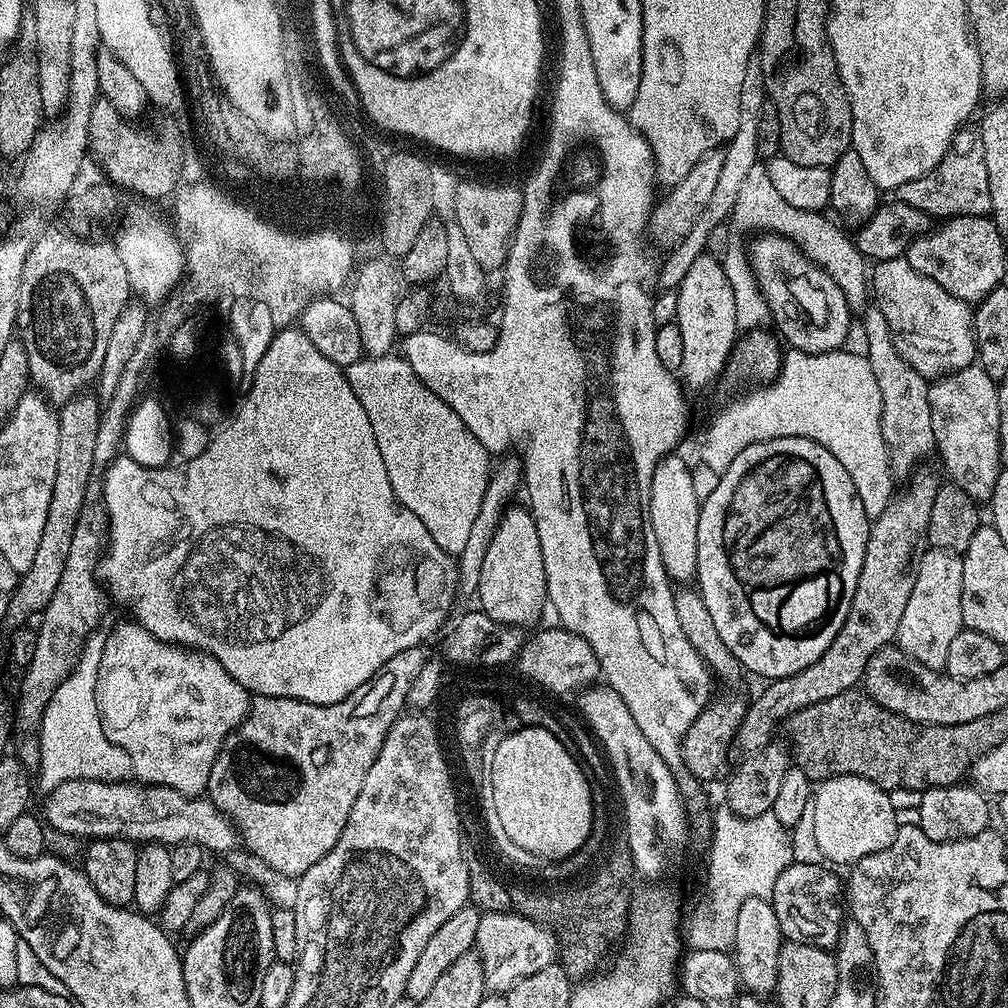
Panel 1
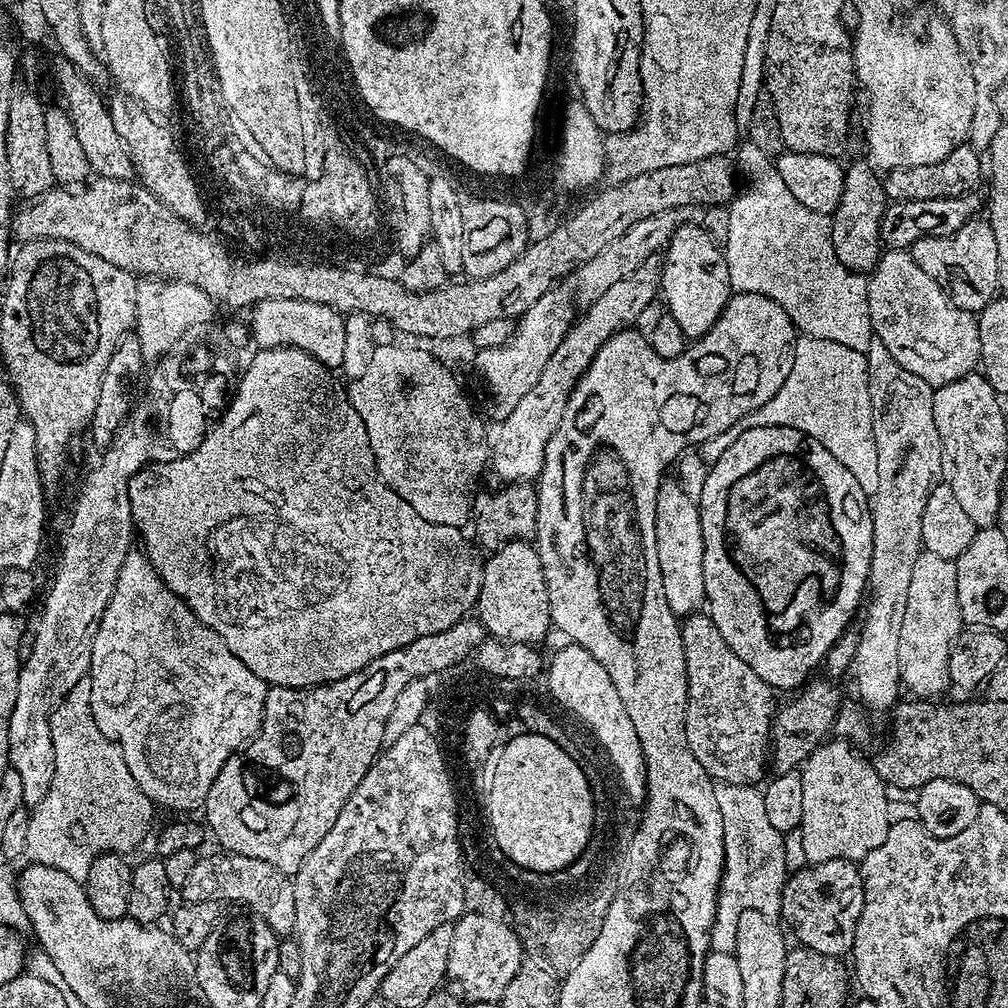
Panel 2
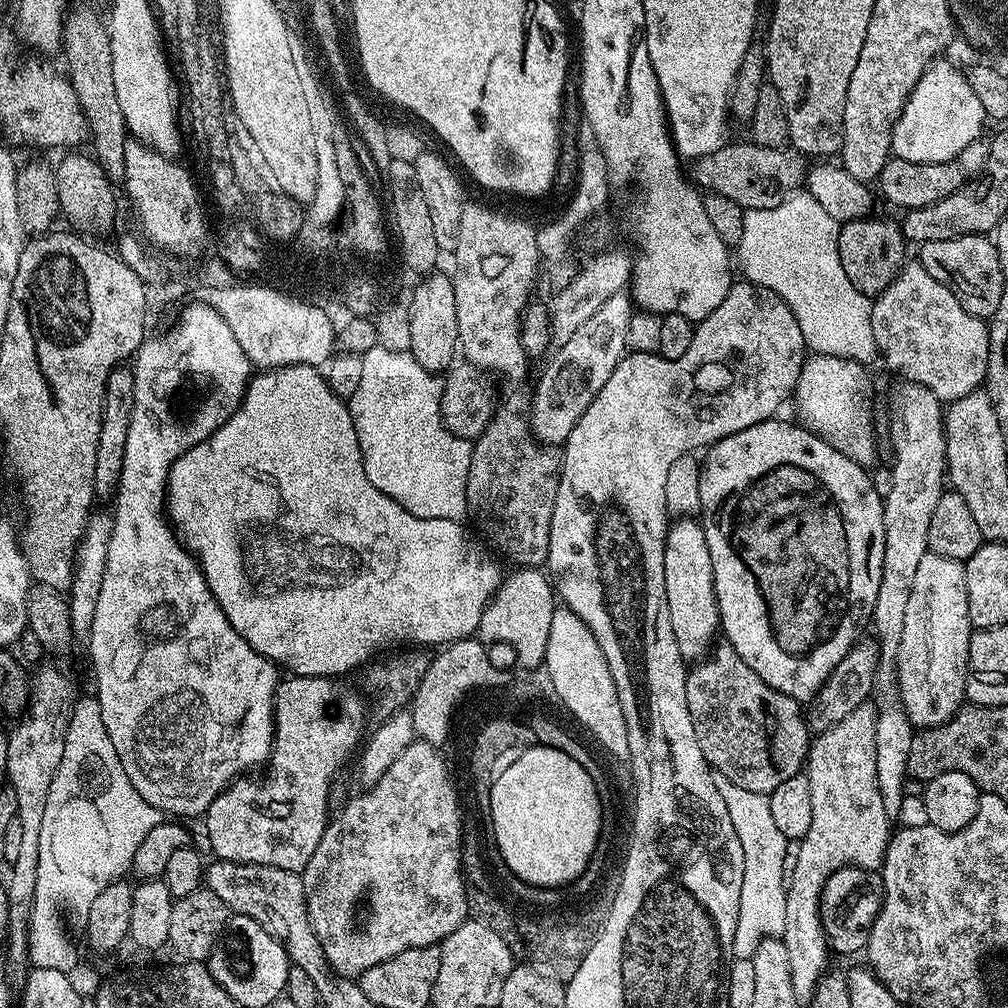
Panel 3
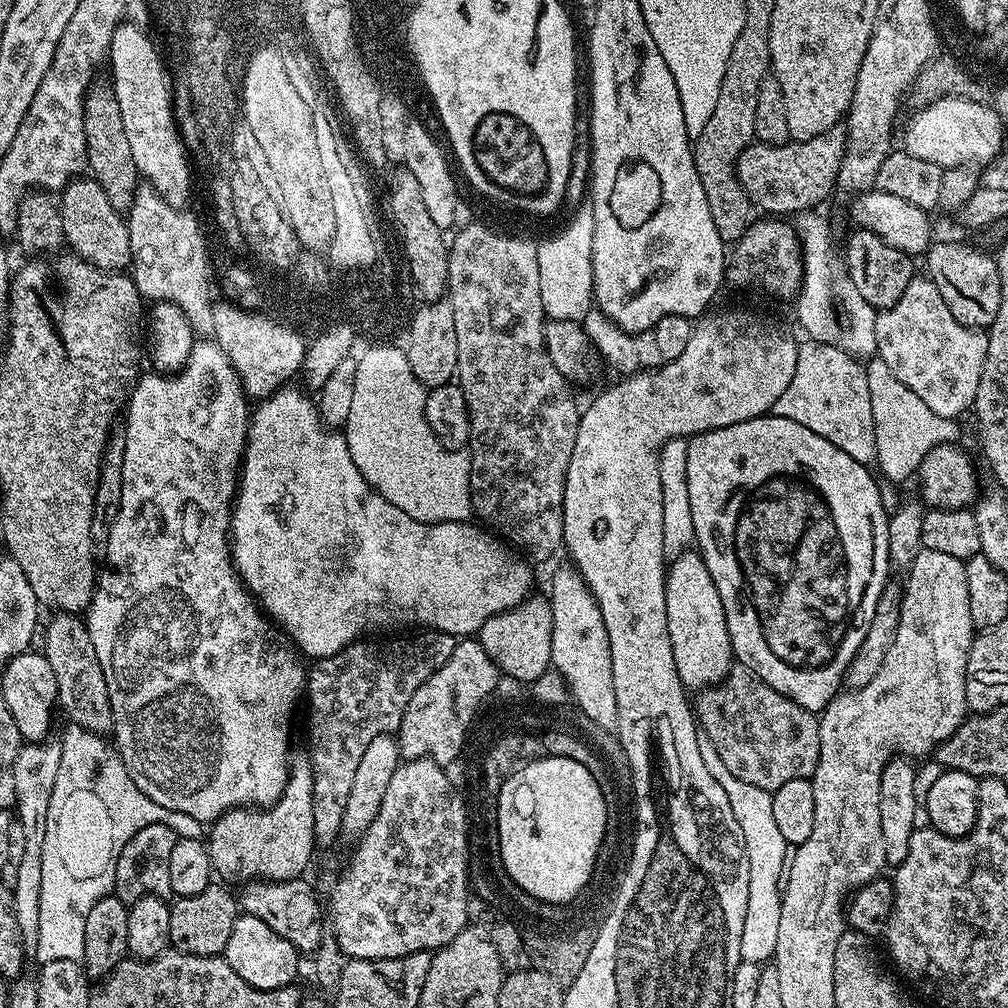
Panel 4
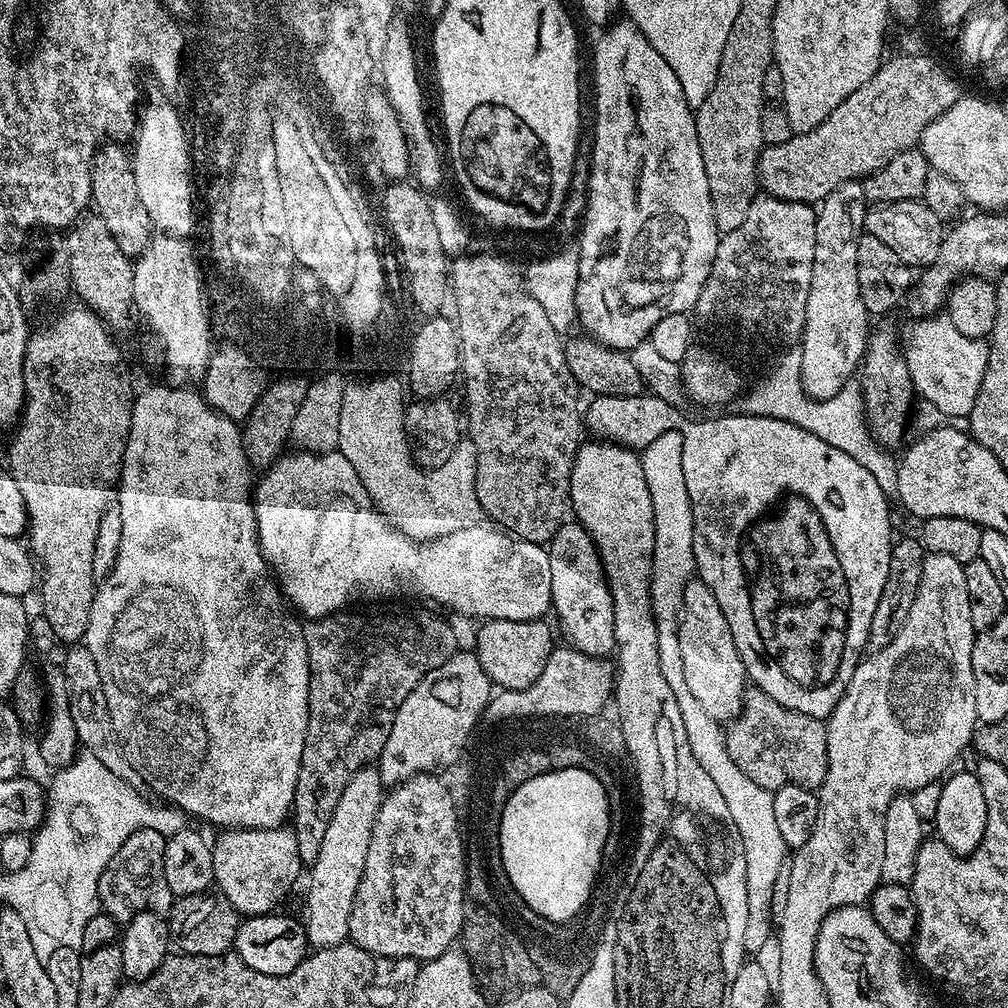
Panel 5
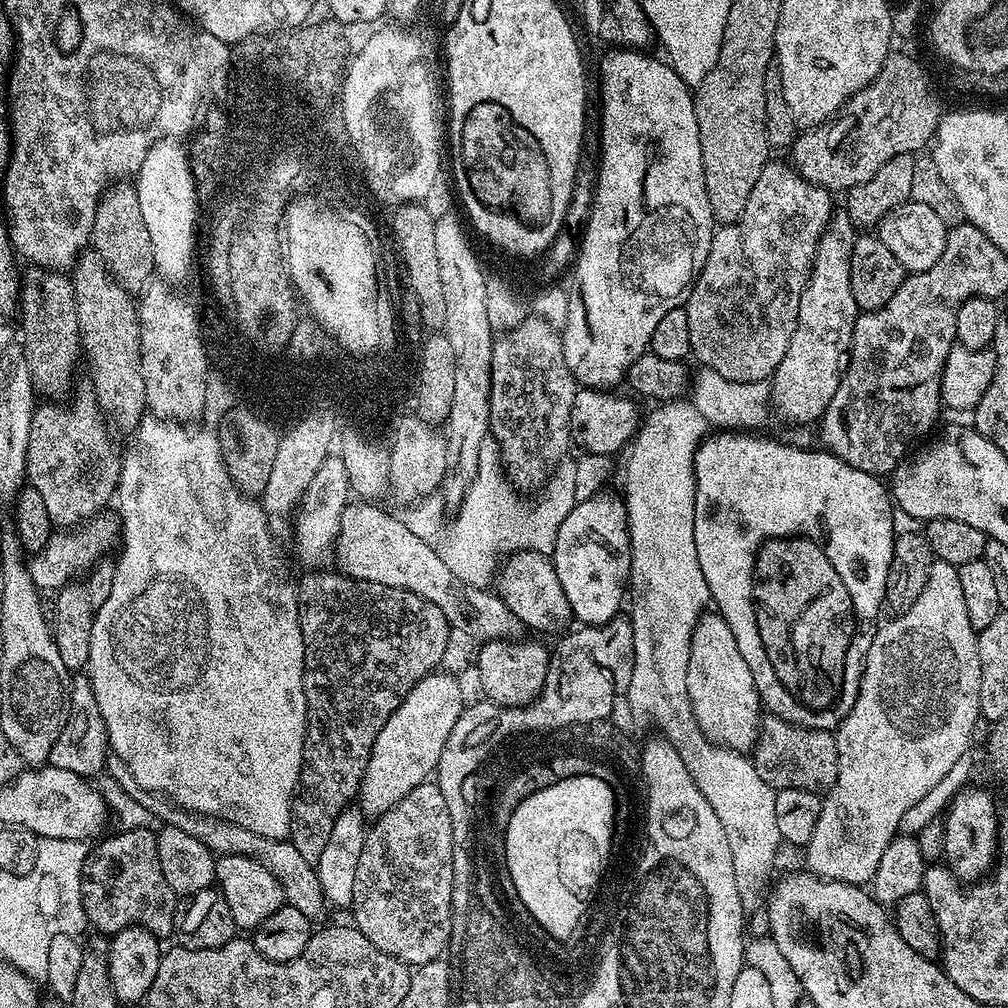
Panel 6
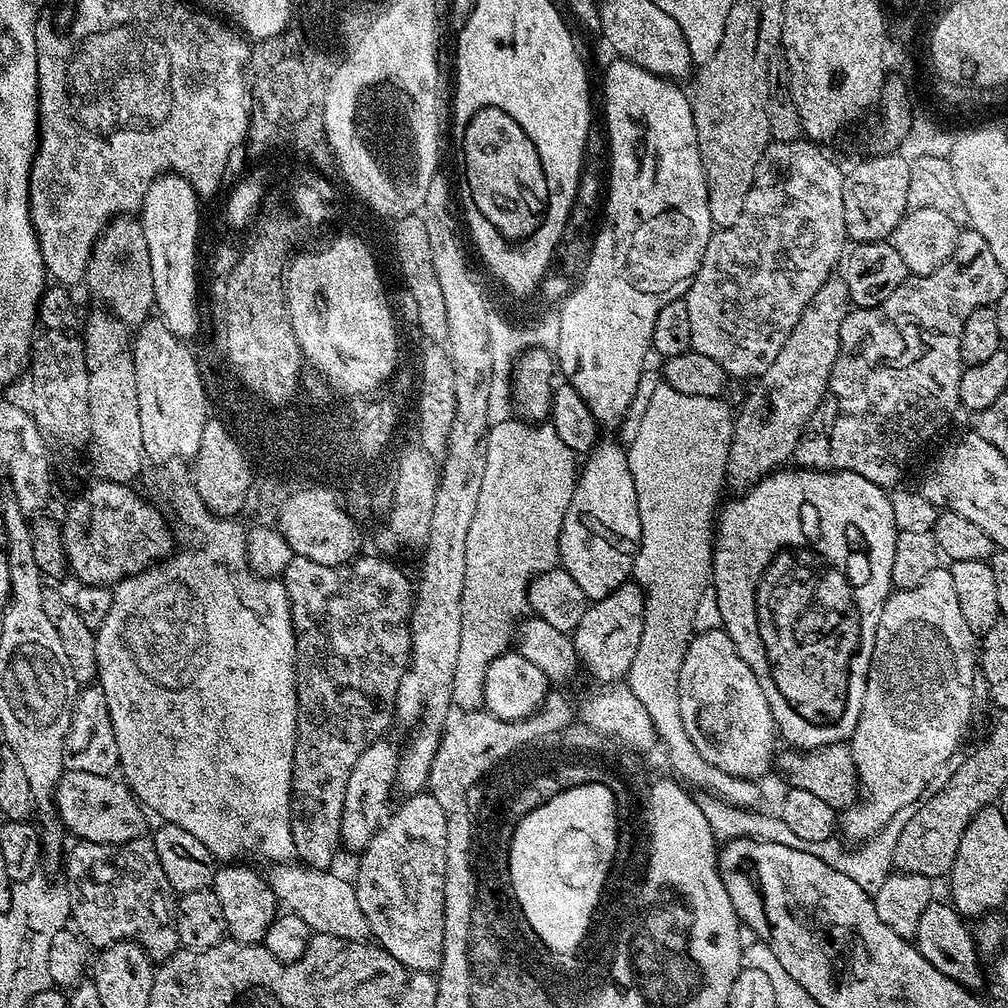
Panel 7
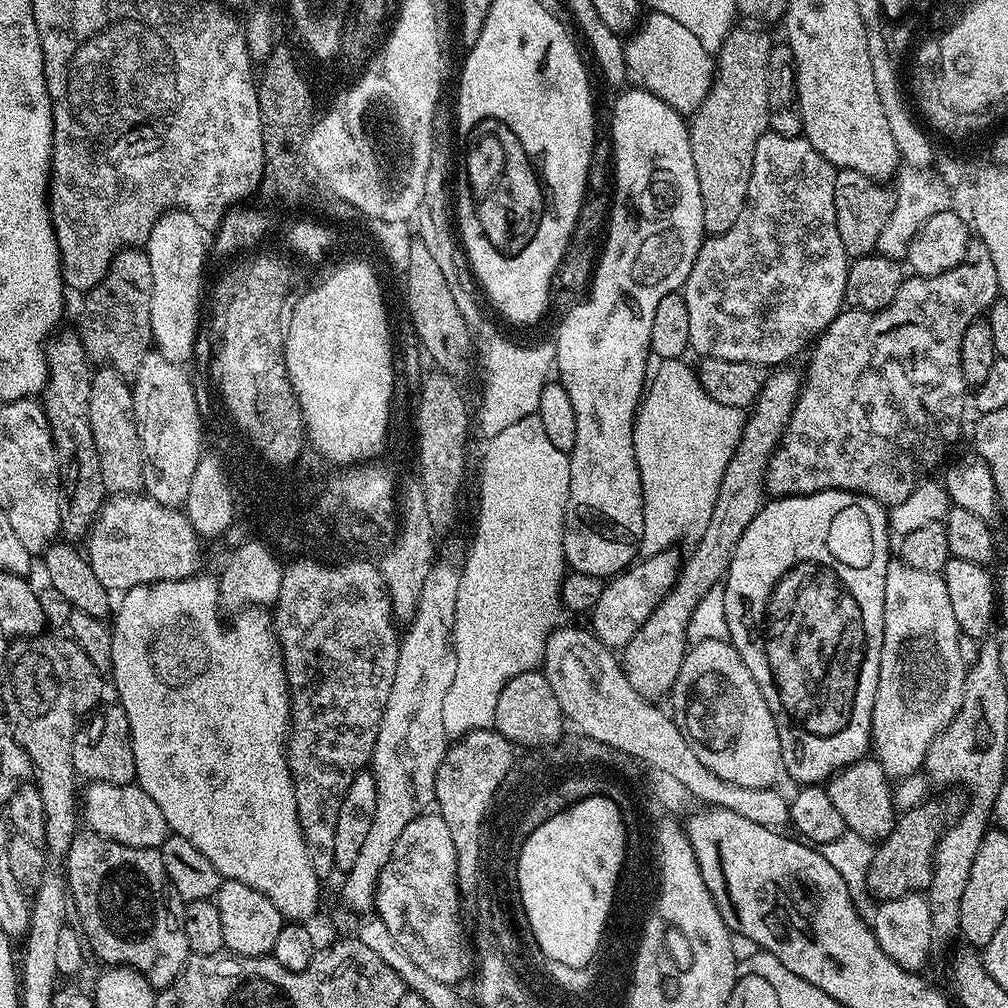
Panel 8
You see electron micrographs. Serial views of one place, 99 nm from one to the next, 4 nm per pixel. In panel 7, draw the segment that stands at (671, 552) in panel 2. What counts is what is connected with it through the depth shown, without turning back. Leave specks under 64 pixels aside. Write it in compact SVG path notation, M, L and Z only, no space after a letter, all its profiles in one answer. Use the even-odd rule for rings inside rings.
M723 628L709 632L696 632L688 644L686 654L682 658L682 670L678 674L678 710L682 714L682 726L694 742L698 754L710 766L722 770L731 776L743 780L759 781L773 767L778 755L778 733L774 714L770 714L770 702L766 702L766 694L762 694L762 686L758 686L758 678L754 678L754 670L738 654L734 642Z

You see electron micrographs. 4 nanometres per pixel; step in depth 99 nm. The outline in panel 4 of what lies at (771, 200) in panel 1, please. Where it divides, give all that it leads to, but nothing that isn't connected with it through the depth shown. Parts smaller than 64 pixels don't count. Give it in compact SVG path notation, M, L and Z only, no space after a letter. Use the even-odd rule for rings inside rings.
M809 210L801 213L794 222L794 227L799 234L804 262L803 286L800 287L800 293L795 301L798 320L806 332L804 334L809 339L824 343L839 342L844 351L857 358L871 357L875 355L877 346L877 338L874 335L877 309L872 308L856 292L845 291L842 302L844 322L841 326L835 306L838 278L834 266L838 264L838 256L834 254L832 230L827 220L820 214L817 211Z

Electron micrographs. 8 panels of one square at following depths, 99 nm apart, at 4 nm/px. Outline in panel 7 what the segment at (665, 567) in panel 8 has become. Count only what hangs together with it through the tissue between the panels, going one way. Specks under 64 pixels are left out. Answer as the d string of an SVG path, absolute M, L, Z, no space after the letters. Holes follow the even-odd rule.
M626 582L608 591L606 598L589 603L586 614L582 614L582 622L578 622L575 632L571 633L576 659L583 671L605 683L623 681L634 662L634 654L638 654L643 625L644 591L635 582Z

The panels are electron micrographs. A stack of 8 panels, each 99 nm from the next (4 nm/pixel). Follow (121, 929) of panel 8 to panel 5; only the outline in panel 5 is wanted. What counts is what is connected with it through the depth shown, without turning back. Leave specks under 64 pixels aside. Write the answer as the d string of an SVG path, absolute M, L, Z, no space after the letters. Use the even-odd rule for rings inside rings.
M143 828L126 842L110 858L110 862L102 870L98 882L100 907L105 913L117 922L126 922L140 912L158 912L168 914L174 903L170 886L166 886L166 870L164 869L164 851L166 850L166 837L158 834L158 830Z

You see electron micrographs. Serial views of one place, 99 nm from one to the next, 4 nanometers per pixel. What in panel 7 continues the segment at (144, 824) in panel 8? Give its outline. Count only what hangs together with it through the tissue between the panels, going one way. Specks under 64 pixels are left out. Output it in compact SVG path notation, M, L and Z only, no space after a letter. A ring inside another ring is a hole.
M65 771L56 787L56 813L76 840L99 844L125 844L141 839L144 832L145 809L127 784L112 776Z

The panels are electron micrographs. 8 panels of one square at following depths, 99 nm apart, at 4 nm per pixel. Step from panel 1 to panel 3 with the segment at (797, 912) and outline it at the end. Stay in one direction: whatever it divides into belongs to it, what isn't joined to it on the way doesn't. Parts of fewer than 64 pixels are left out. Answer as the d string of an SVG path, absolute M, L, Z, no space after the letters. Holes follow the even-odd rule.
M839 868L826 882L820 895L820 922L833 953L856 952L868 943L868 930L878 918L884 901L884 879L871 868Z

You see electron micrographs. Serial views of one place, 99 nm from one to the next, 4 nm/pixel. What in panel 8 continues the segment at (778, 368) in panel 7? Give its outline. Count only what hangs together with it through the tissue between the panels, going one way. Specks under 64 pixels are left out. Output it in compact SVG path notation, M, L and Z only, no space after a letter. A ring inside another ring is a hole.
M788 366L781 367L773 371L776 372L773 376L771 373L765 379L764 389L747 413L742 438L730 458L730 466L726 466L726 474L722 474L720 497L716 499L710 522L706 522L706 530L702 530L699 540L695 541L693 548L696 549L692 557L683 561L676 587L656 607L654 614L646 618L638 634L634 634L634 638L630 638L628 645L622 649L624 673L628 676L630 686L634 686L634 690L638 690L642 697L667 697L671 693L684 661L686 641L689 639L688 623L692 621L692 614L700 605L706 590L721 583L727 576L738 538L742 538L746 526L750 526L750 522L766 503L768 457L776 453L776 447L784 437L802 383L801 373L791 372L790 369Z

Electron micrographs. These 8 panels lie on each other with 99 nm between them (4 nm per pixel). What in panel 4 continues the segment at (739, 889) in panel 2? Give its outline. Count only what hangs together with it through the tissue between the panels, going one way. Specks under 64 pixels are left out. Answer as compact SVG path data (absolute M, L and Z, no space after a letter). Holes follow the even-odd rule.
M700 735L698 750L702 750L702 762L706 762L706 770L710 770L714 782L726 790L726 798L730 798L730 810L734 810L734 818L742 829L742 838L746 838L746 859L750 862L750 894L746 898L746 922L742 922L740 959L764 966L775 957L778 946L778 922L782 915L782 889L778 878L789 859L790 845L786 838L782 838L774 822L772 793L750 782L742 782L742 778L734 778L734 774L726 770L722 758L718 758L718 750L714 750L714 742L710 742L708 736Z

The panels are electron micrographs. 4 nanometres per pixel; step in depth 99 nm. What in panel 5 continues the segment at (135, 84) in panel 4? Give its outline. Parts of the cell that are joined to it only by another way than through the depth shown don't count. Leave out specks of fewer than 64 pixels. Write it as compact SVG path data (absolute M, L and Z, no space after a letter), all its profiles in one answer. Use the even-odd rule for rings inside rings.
M160 96L146 100L138 112L134 133L136 149L132 148L130 152L139 197L161 233L188 238L192 232L192 206L194 208L194 186L187 179L190 136L188 132L184 133L184 124L174 105Z

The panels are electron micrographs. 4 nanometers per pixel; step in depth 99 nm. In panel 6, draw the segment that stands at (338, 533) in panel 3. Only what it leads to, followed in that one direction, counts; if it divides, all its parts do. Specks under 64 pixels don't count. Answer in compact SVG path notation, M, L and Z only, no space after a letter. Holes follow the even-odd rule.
M538 552L511 553L499 565L495 584L495 591L502 598L502 602L506 602L506 606L510 606L510 610L518 614L525 629L559 633L571 625L568 623L573 623L572 607L566 598L566 590L562 590L562 582L558 582L558 574L547 555Z

